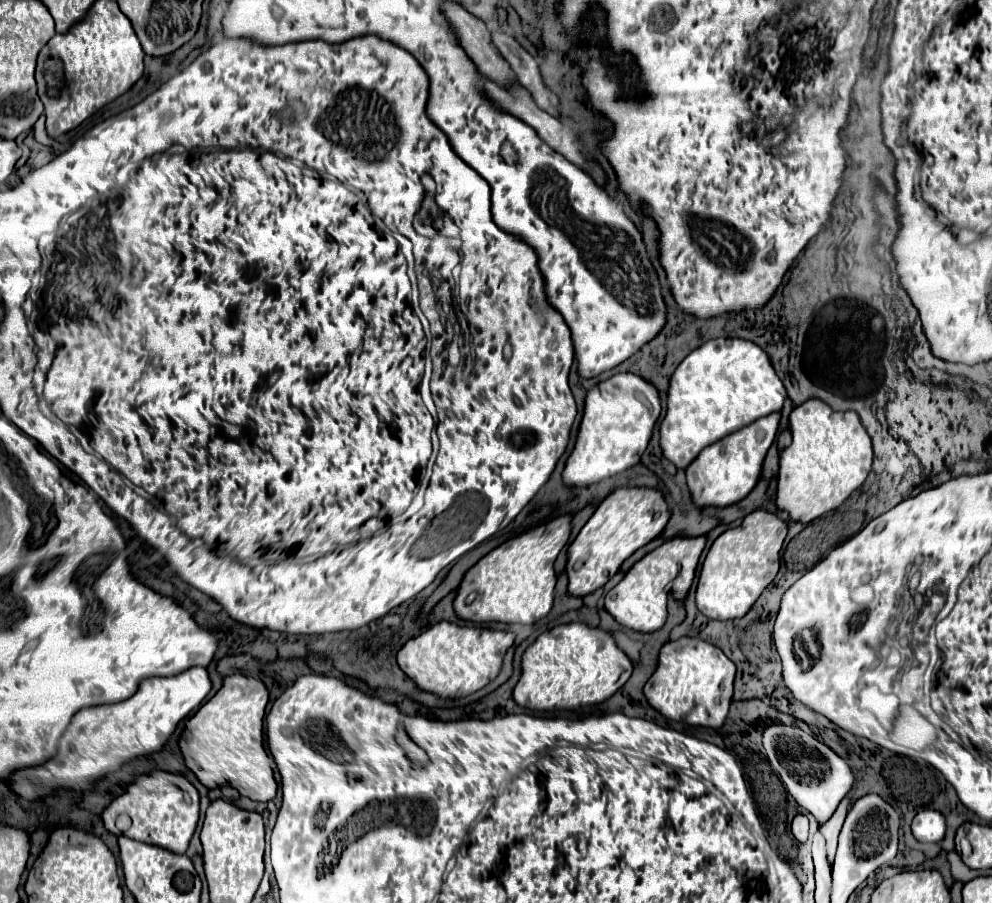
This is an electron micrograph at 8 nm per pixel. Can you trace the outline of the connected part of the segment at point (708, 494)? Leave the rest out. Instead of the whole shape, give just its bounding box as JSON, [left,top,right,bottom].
[686,412,780,508]

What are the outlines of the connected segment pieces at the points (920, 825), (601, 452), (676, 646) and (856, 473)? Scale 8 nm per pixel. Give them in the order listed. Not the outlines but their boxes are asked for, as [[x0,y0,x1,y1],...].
[[912,810,946,842],[562,374,660,488],[644,638,736,728],[776,400,872,524]]

